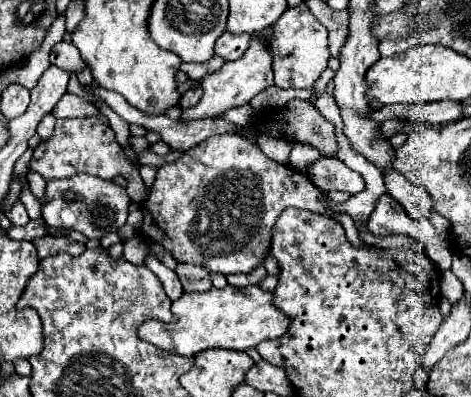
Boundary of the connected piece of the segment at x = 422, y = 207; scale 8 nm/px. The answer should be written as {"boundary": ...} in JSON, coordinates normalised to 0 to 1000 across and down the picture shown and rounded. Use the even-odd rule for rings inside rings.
{"boundary":[[[824,431],[820,436],[820,481],[824,491],[832,491],[854,526],[883,557],[896,552],[913,552],[921,511],[913,501],[913,486],[900,471],[887,471],[870,456],[862,456],[858,441],[849,441],[845,431]]]}

